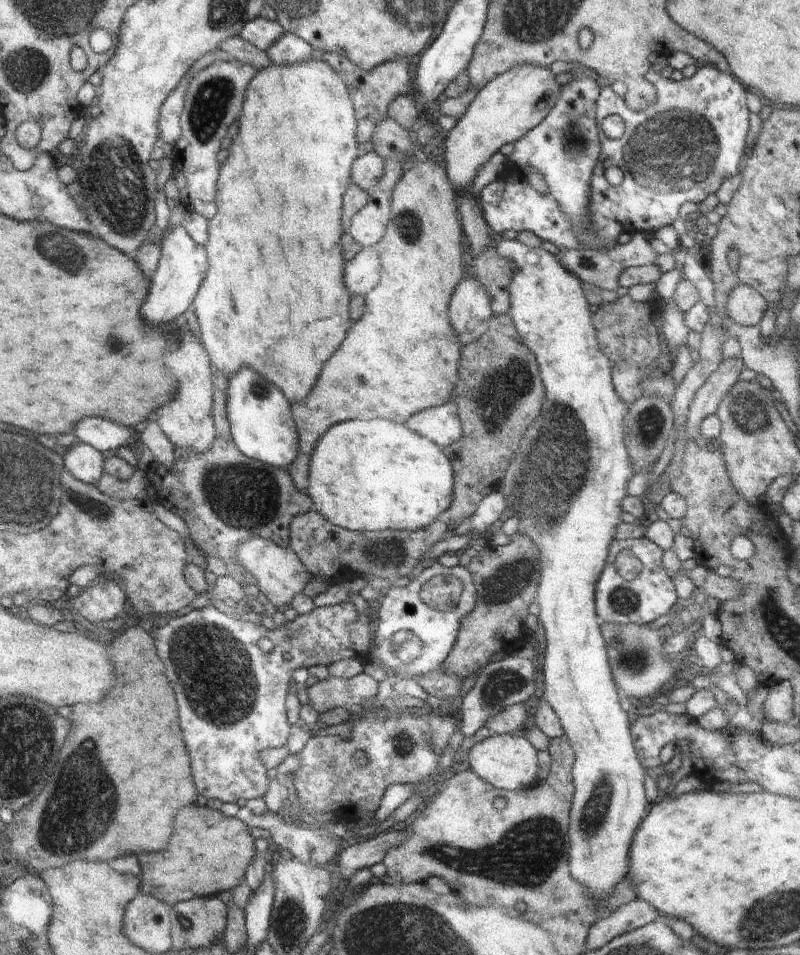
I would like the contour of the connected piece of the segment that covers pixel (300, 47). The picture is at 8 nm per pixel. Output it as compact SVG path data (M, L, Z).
M285 32L274 44L270 45L265 52L270 62L276 66L292 66L306 60L312 60L316 52L296 34Z

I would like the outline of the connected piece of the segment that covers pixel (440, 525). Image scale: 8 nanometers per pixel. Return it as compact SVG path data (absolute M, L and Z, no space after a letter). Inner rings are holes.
M320 512L298 514L290 525L289 548L300 558L306 572L321 577L329 584L351 581L357 577L376 576L405 582L422 556L437 542L443 540L452 526L441 515L430 526L412 532L400 530L348 531L333 526Z

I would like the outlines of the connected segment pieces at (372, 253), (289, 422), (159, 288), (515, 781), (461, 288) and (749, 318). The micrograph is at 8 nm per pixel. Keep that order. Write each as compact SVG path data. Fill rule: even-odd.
M376 246L362 248L361 252L344 266L344 282L350 294L368 294L380 281L380 256L376 252Z
M243 366L229 378L226 413L230 437L240 452L274 468L287 469L292 466L298 456L299 435L291 416L291 403L274 384L256 370Z
M182 225L170 231L166 230L162 240L158 267L154 270L151 289L148 290L147 301L144 302L144 320L152 326L182 319L182 314L194 304L210 264L206 258L206 250L188 236Z
M520 733L485 736L470 748L468 754L469 768L476 776L480 776L482 780L486 780L495 788L508 791L523 790L530 787L539 768L536 748Z
M466 275L456 284L448 308L450 324L456 330L462 345L478 340L488 331L488 320L492 314L492 302L486 286L480 284L476 276Z
M739 284L728 298L727 314L742 326L758 326L770 306L760 294L748 284Z

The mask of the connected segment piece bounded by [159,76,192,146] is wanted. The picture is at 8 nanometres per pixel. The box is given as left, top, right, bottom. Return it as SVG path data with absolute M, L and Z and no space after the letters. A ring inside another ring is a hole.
M192 76L183 78L183 81L176 86L175 91L164 102L160 110L160 140L164 140L166 144L174 146L183 137L180 118L183 113L184 98L191 78Z

